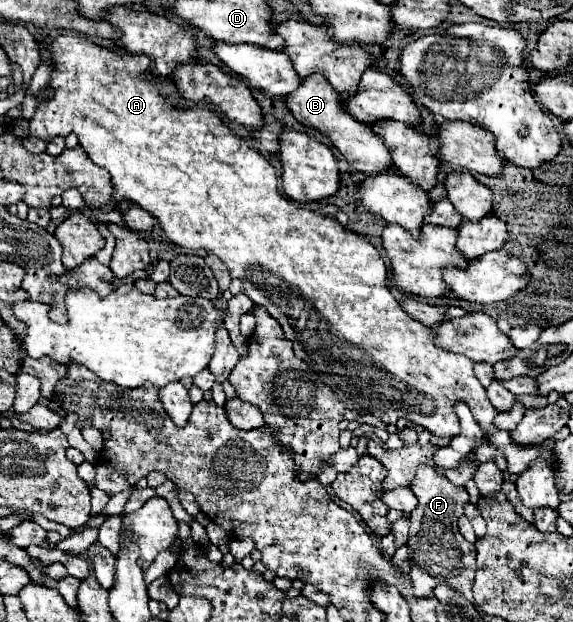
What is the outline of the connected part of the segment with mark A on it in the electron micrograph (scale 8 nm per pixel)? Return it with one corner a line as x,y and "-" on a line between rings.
60,34
56,36
54,40
46,38
46,44
48,44
48,50
52,54
52,62
54,62
54,74
50,78
50,86
54,88
54,98
50,102
44,102
42,96
40,96
40,104
38,104
38,110
36,114
30,118
30,136
36,136
44,142
50,142
54,136
68,136
70,132
74,132
82,144
82,148
86,150
86,154
90,156
90,160
102,168
106,168
110,172
110,178
114,182
114,200
120,202
124,198
128,198
130,202
138,204
140,208
144,208
146,212
150,212
152,216
156,216
158,224
162,226
164,234
168,236
170,242
174,242
176,246
182,246
182,248
204,248
204,250
210,250
212,254
216,254
230,270
230,276
232,278
240,278
244,282
244,294
252,298
252,302
256,306
264,306
282,326
284,330
284,336
292,342
294,346
294,354
298,358
302,358
310,368
312,372
318,376
320,382
324,382
326,386
330,386
334,390
334,394
340,398
340,402
348,408
348,410
356,410
358,416
376,416
380,418
382,422
386,424
396,424
398,418
406,418
414,424
420,424
424,426
426,430
430,430
432,434
436,434
438,438
448,438
452,440
458,432
460,432
460,422
458,422
458,416
454,412
454,406
458,402
464,402
470,406
470,410
474,412
474,418
478,420
478,424
482,426
484,434
488,434
486,442
498,450
504,452
504,458
508,462
508,468
506,472
510,474
520,474
524,470
528,470
530,462
538,460
538,458
544,458
546,462
550,462
550,466
556,470
556,454
554,454
554,440
546,440
544,444
538,444
538,446
518,446
516,442
512,442
510,438
510,432
508,430
498,430
494,426
494,418
496,418
496,410
494,406
490,406
490,400
486,396
486,388
480,384
480,380
474,376
474,362
470,362
466,356
460,356
460,354
450,354
438,346
434,346
434,330
424,326
422,322
418,322
416,318
412,318
402,306
398,300
394,300
388,284
386,284
386,264
384,260
380,258
380,254
376,252
376,248
360,234
344,228
336,218
332,216
322,216
318,212
312,212
312,210
306,210
306,208
300,208
298,204
294,204
292,200
284,198
282,194
278,194
278,178
276,178
276,172
274,168
268,164
268,160
252,150
248,146
248,142
244,142
242,138
238,138
236,134
232,134
232,130
222,122
222,118
210,110
210,108
178,108
174,106
172,102
168,102
166,98
162,98
158,94
158,90
144,82
140,76
148,70
150,66
150,58
140,54
116,54
112,50
106,50
86,38
80,38
80,36
74,36
74,34

